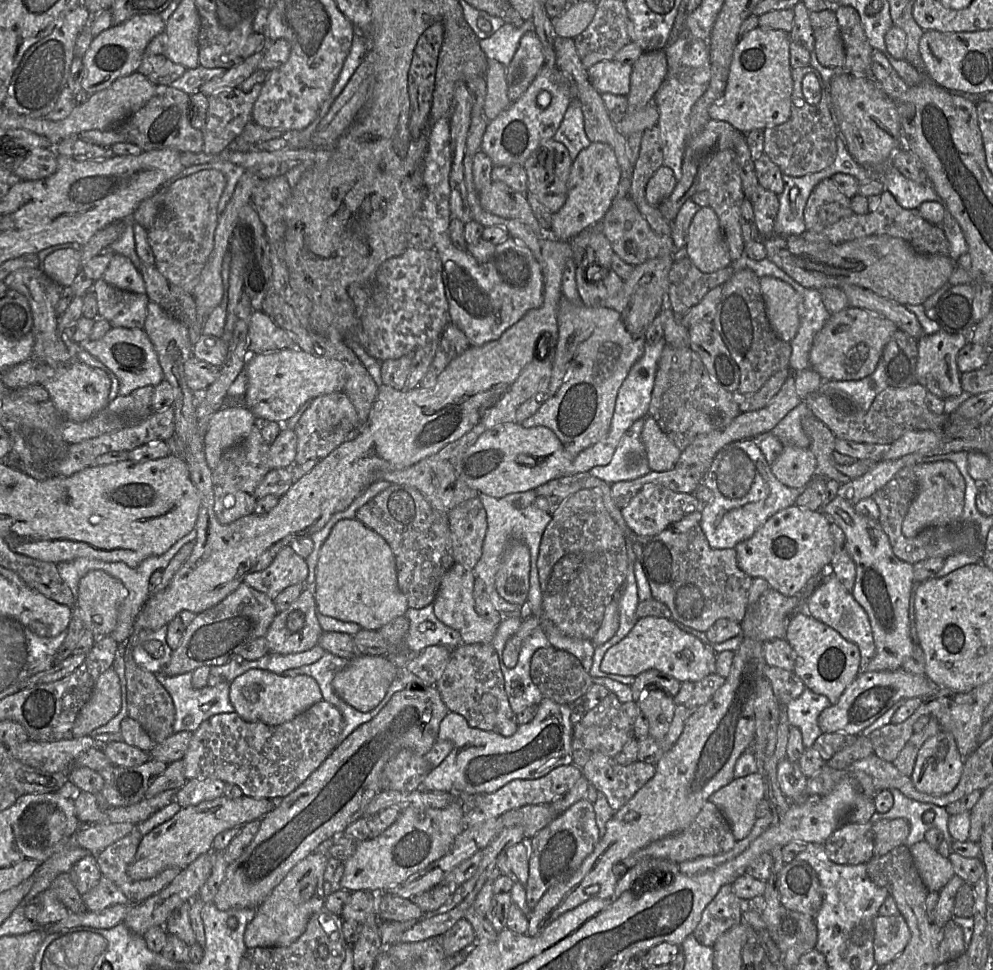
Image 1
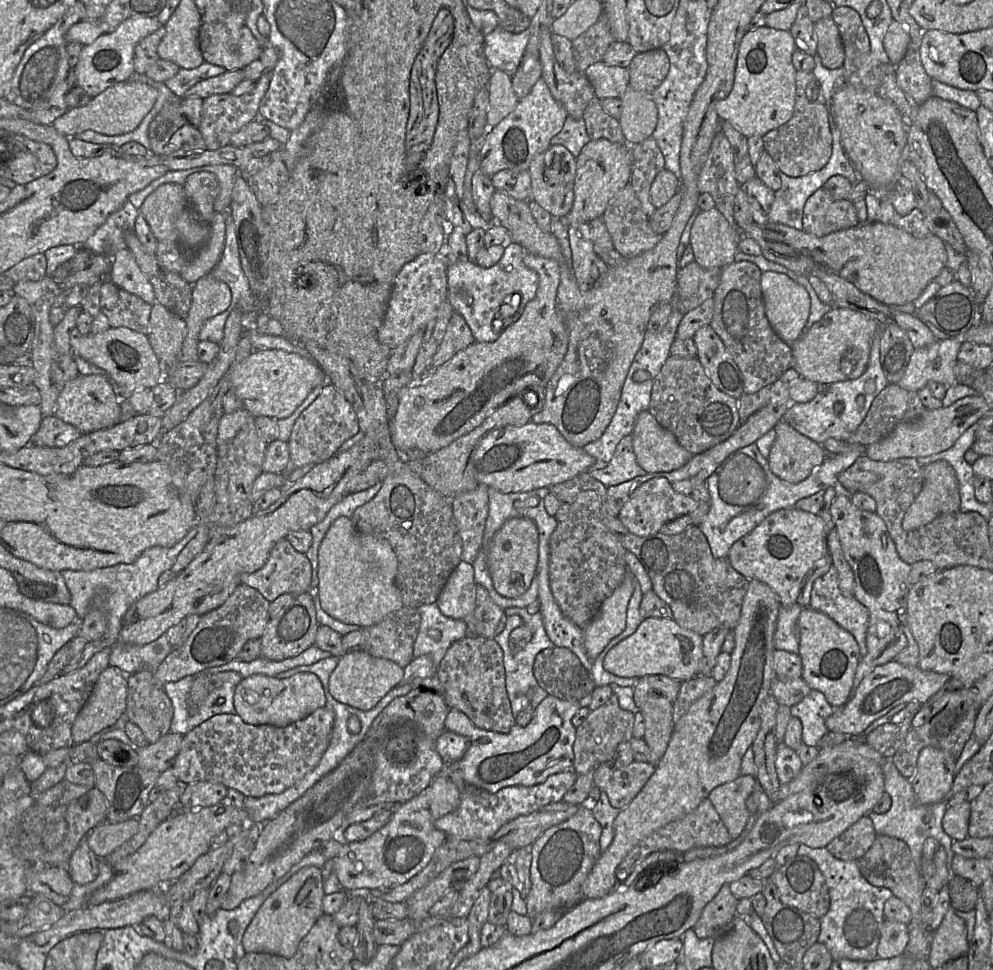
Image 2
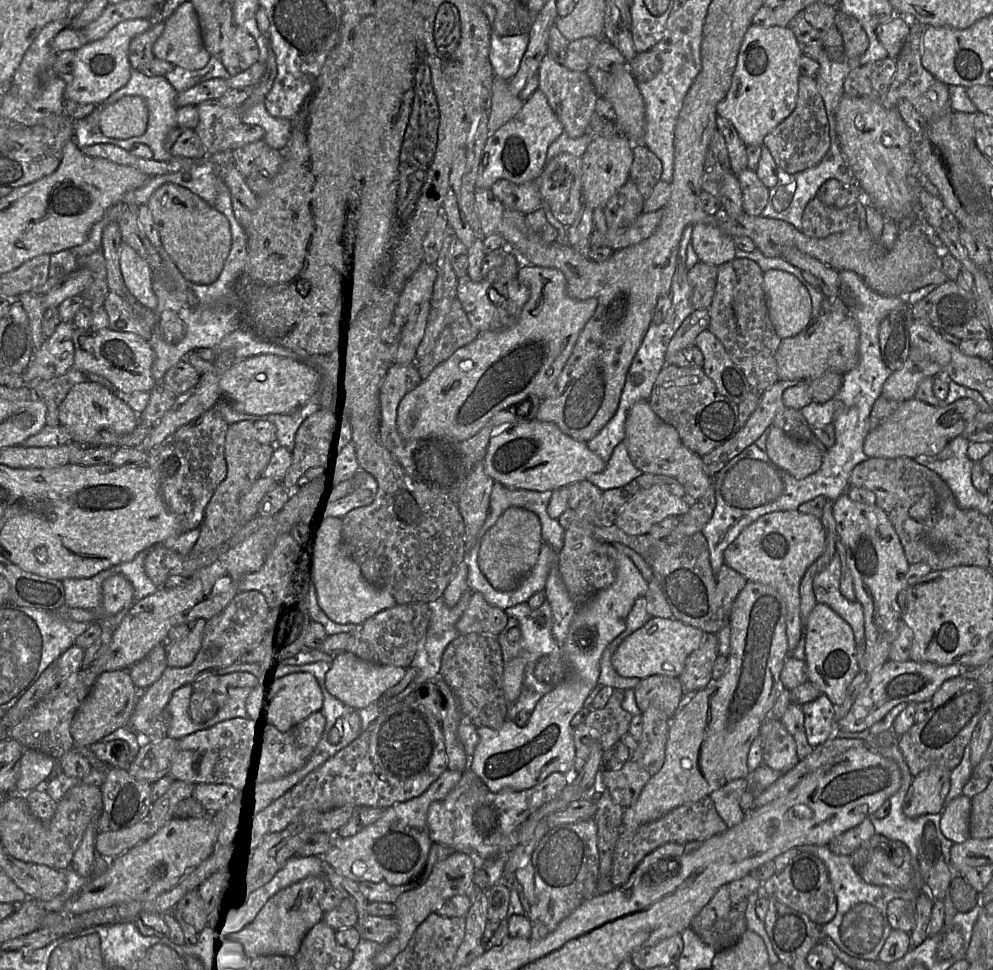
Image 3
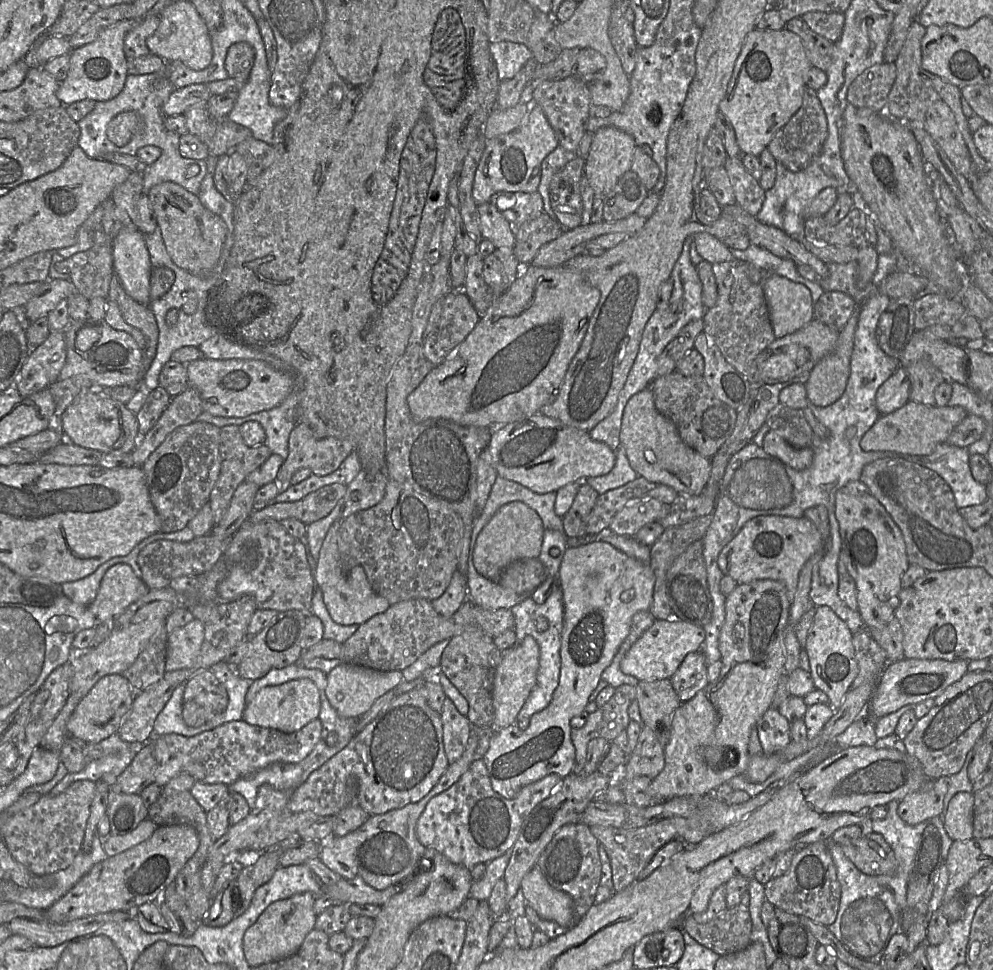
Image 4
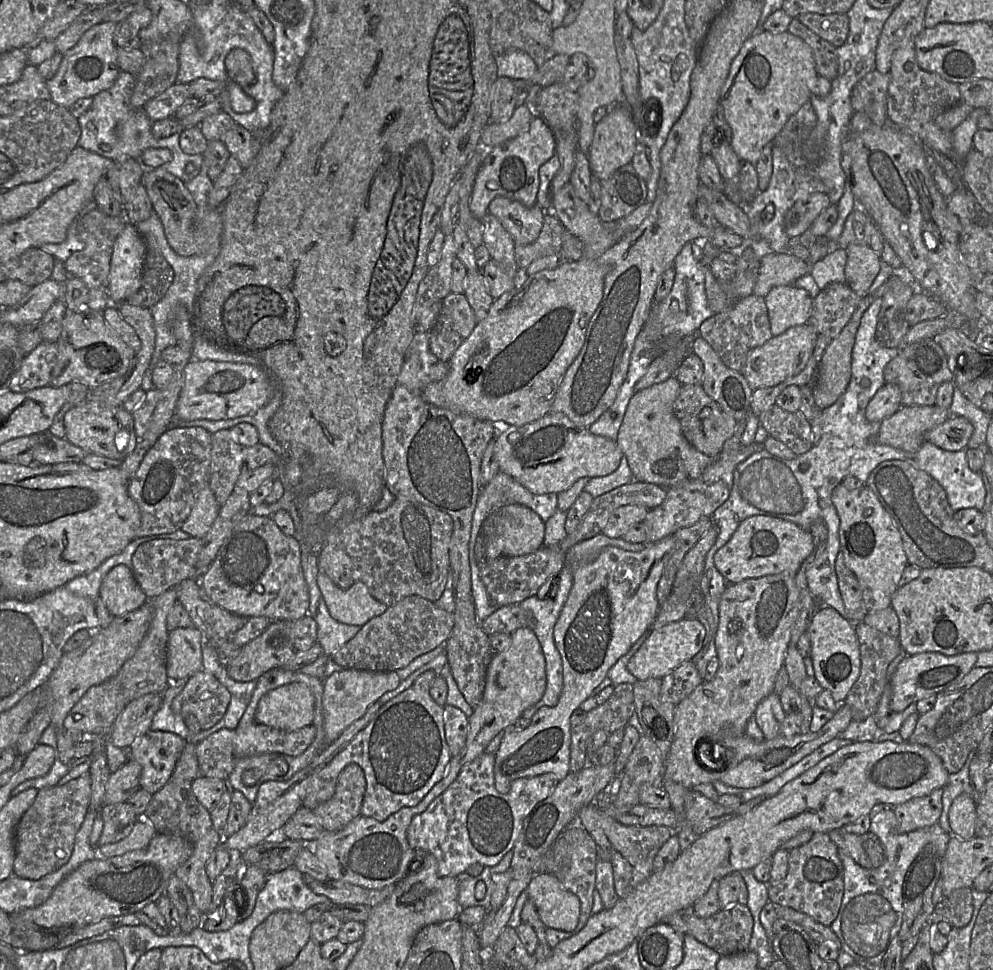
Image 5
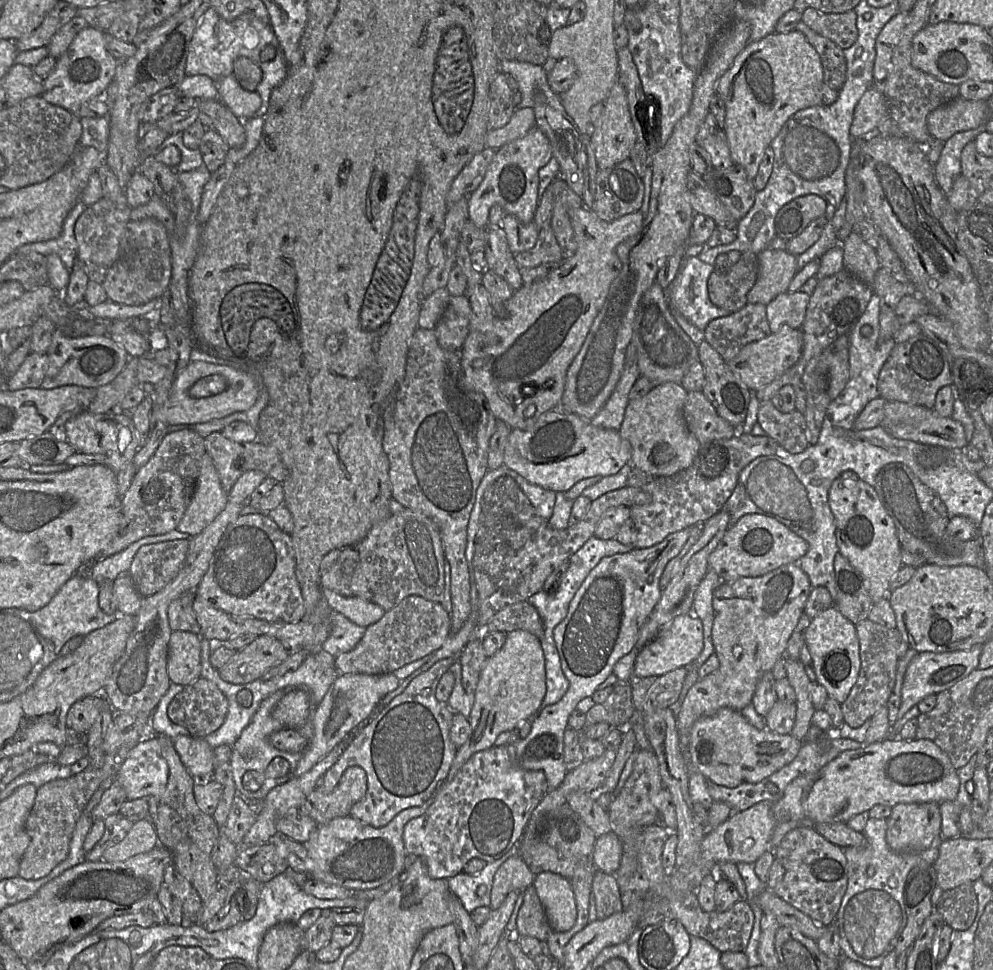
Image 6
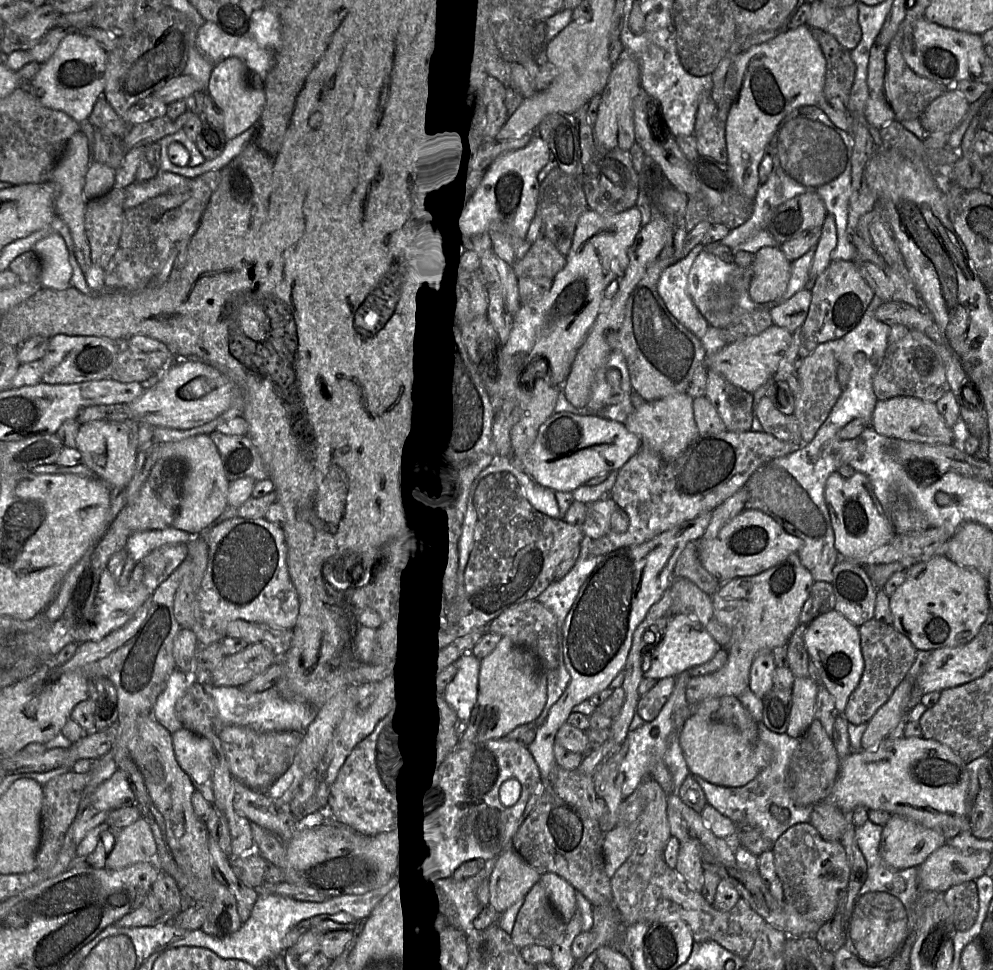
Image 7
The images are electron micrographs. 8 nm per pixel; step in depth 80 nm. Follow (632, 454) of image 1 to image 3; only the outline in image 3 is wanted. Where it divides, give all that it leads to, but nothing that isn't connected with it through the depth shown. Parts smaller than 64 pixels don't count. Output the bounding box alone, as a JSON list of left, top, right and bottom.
[587,441,643,491]

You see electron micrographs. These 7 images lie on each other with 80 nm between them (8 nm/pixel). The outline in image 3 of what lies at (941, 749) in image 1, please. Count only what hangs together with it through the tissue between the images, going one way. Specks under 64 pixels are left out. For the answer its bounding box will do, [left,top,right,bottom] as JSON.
[903,766,950,818]

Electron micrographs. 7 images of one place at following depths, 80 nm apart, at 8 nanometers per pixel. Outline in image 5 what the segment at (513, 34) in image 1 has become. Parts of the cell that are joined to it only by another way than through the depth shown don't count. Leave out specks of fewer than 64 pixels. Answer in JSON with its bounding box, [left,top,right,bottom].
[495,50,538,80]

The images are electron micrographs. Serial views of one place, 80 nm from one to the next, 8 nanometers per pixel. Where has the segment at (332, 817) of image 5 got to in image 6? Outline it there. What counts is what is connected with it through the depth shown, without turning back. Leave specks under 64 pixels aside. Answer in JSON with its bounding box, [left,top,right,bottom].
[298,766,367,825]

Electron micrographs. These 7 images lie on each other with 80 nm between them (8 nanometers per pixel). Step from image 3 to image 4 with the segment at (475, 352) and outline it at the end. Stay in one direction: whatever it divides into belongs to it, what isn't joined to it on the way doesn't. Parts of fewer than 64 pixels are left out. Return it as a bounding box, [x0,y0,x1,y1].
[407,265,600,427]

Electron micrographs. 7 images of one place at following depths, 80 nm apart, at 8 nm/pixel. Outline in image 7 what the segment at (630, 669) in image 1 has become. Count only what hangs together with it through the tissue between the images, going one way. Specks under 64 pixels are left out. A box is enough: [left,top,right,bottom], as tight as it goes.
[643,614,721,680]

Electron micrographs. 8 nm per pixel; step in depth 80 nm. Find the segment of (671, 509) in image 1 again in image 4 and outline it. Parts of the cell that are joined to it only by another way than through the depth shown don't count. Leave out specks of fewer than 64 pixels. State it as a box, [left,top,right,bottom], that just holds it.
[609,498,670,537]

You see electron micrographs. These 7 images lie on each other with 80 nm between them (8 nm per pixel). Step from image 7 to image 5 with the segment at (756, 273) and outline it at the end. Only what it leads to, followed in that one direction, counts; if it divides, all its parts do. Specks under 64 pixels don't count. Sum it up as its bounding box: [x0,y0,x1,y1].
[753,253,811,297]

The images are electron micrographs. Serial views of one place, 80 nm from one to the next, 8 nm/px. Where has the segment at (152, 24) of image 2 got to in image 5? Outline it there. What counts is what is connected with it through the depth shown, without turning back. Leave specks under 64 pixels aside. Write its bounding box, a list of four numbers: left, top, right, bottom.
[47,22,120,108]

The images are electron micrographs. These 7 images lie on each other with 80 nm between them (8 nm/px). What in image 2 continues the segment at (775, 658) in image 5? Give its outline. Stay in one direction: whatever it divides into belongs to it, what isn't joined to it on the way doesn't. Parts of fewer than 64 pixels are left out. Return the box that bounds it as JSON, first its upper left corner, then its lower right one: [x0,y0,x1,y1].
[581,580,781,899]

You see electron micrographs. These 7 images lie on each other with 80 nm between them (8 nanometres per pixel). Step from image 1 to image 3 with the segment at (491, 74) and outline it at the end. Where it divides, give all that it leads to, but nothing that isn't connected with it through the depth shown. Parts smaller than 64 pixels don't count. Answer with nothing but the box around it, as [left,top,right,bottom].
[488,77,524,135]

